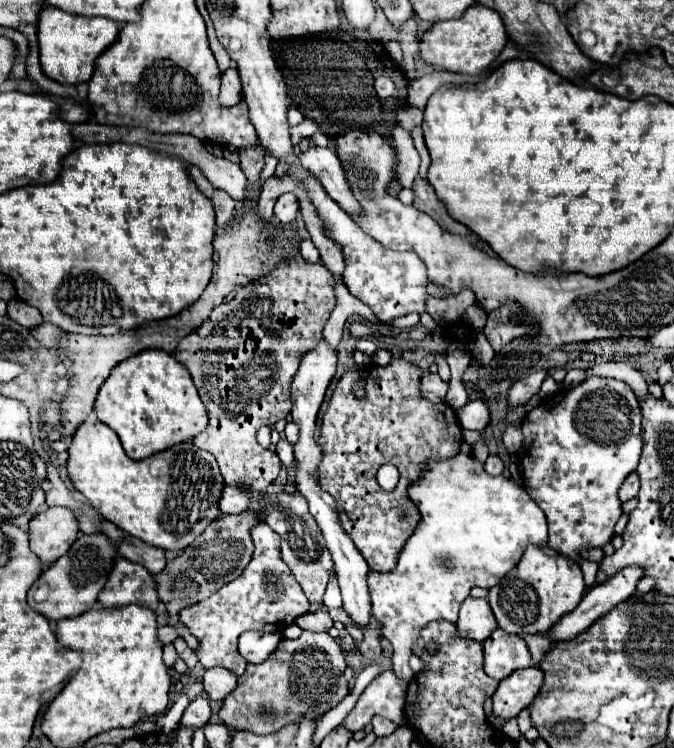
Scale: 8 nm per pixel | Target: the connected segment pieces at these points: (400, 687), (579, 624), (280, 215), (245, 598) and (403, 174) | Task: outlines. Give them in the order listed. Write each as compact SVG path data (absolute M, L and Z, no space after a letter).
M391 670L377 676L359 696L355 708L345 718L347 728L363 730L371 724L373 716L383 716L395 724L403 724L403 706L405 706L407 682L399 680Z
M627 566L627 570L621 570L615 574L615 578L609 578L601 586L593 586L581 600L581 604L561 618L547 634L559 642L559 640L571 640L577 634L585 632L597 618L607 614L611 608L615 608L619 602L629 598L637 582L643 578L643 570L639 566Z
M281 194L275 202L275 218L283 224L289 224L297 218L299 212L299 204L297 198L293 194Z
M259 522L257 526L253 526L251 538L255 550L245 572L233 582L225 584L219 592L211 594L207 600L201 600L199 604L193 604L179 612L179 622L187 626L187 630L199 640L195 654L199 656L201 666L227 668L235 676L241 676L247 668L245 660L237 652L237 638L245 630L281 632L299 616L309 612L309 602L301 586L293 578L287 564L281 560L279 534L267 522Z
M396 126L395 130L390 133L391 144L395 148L395 154L397 154L397 180L403 188L411 188L415 176L417 176L417 170L419 170L419 154L409 138L409 132L400 126Z

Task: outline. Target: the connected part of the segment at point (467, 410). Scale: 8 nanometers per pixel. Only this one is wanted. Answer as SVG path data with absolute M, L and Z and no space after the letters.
M469 400L465 406L455 410L461 428L465 430L477 430L483 432L483 428L489 424L489 408L481 400Z

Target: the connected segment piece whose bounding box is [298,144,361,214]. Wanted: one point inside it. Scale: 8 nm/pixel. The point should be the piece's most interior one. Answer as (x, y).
(323, 163)

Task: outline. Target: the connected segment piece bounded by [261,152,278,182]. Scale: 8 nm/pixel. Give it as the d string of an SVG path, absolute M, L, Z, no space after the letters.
M265 153L265 168L263 168L263 174L261 174L261 182L265 182L267 178L270 178L275 174L276 166L278 164L277 158L271 156L270 153Z

